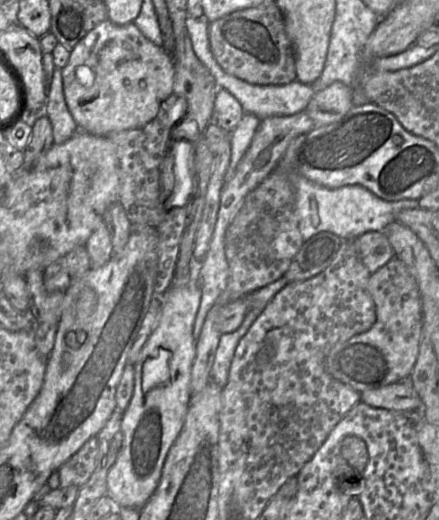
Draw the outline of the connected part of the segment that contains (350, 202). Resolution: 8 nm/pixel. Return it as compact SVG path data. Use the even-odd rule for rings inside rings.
M304 135L295 138L279 160L276 169L283 173L294 188L299 230L305 242L317 233L324 231L332 232L342 240L353 240L368 231L384 231L390 223L397 220L401 211L419 206L419 200L384 200L361 185L345 185L336 189L329 189L303 177L298 172L297 154L303 142ZM312 201L317 203L319 224L314 224L312 221L310 208Z

